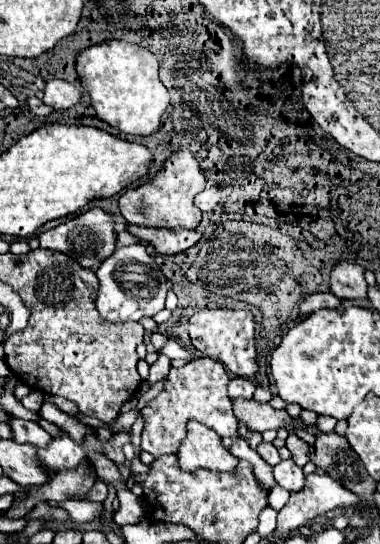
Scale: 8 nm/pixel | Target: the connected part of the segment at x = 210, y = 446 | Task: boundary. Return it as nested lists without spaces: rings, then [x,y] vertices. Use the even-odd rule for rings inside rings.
[[[198,421],[186,423],[186,439],[178,449],[180,467],[186,471],[204,467],[210,471],[234,471],[238,461],[222,445],[222,439]]]

